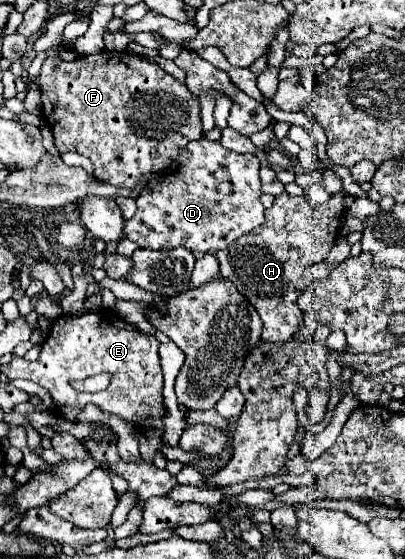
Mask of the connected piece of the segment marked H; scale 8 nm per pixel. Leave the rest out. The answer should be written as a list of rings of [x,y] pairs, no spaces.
[[[342,190],[330,196],[328,202],[312,206],[304,198],[294,198],[284,192],[274,200],[274,206],[266,210],[266,222],[260,228],[242,236],[238,244],[222,252],[212,252],[220,262],[220,274],[232,280],[238,292],[242,292],[258,310],[264,324],[264,342],[290,342],[292,334],[300,328],[302,312],[296,300],[308,286],[308,280],[302,274],[310,264],[322,262],[332,250],[344,218],[346,196],[348,194]]]

